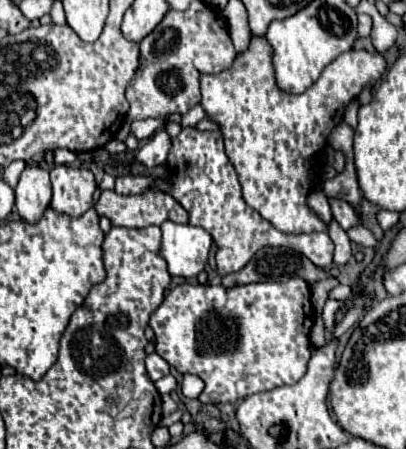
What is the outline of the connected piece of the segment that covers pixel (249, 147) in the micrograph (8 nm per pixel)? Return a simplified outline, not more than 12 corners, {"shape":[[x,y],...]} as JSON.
{"shape":[[251,36],[201,76],[243,200],[285,234],[325,232],[307,196],[345,104],[385,72],[349,50],[305,94]]}

